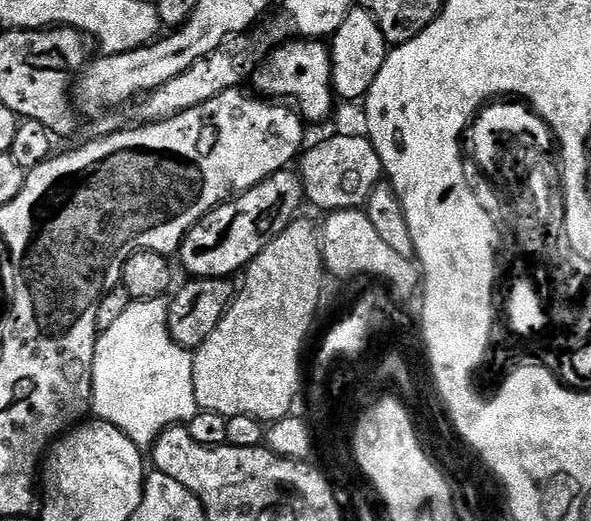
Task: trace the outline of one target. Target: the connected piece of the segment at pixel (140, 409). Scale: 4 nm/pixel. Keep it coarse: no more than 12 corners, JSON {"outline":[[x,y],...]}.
{"outline":[[164,296],[96,338],[95,415],[155,445],[198,405]]}

